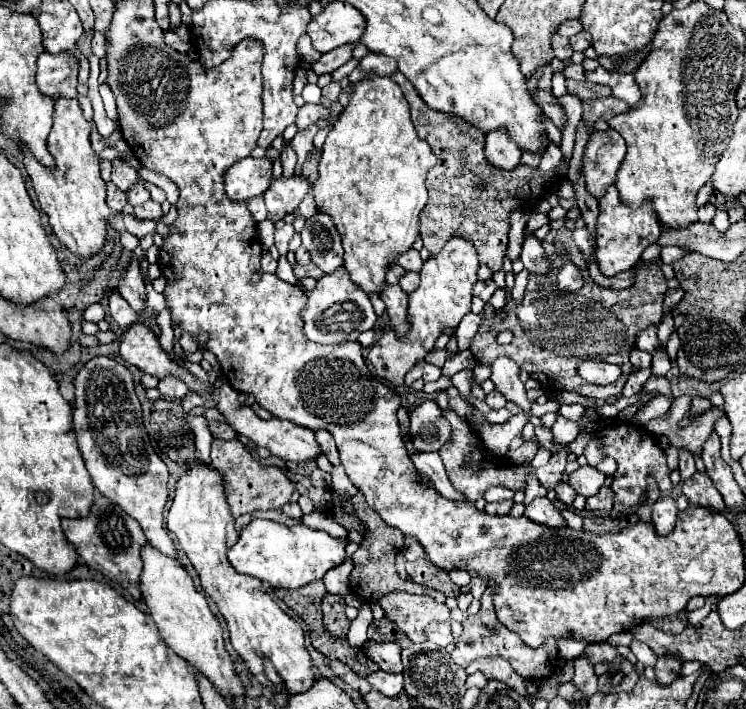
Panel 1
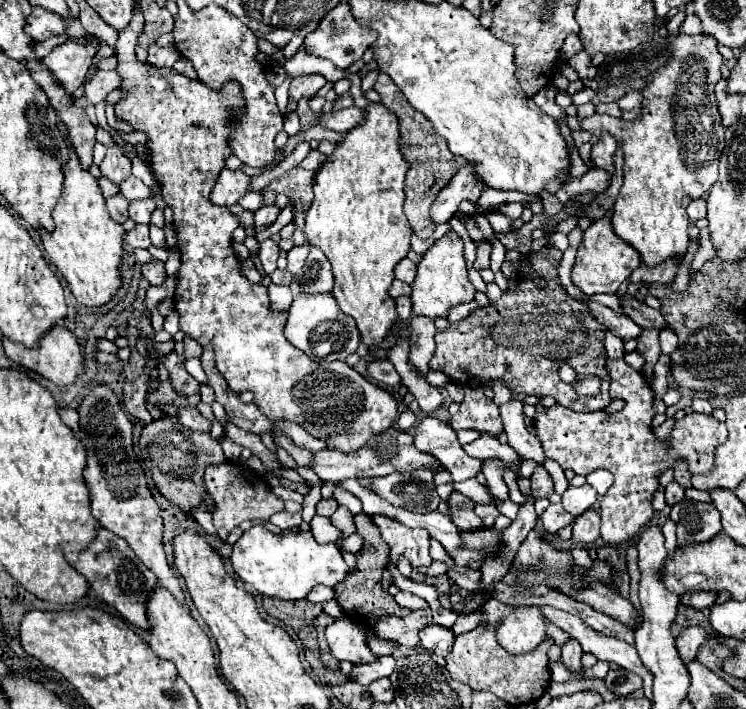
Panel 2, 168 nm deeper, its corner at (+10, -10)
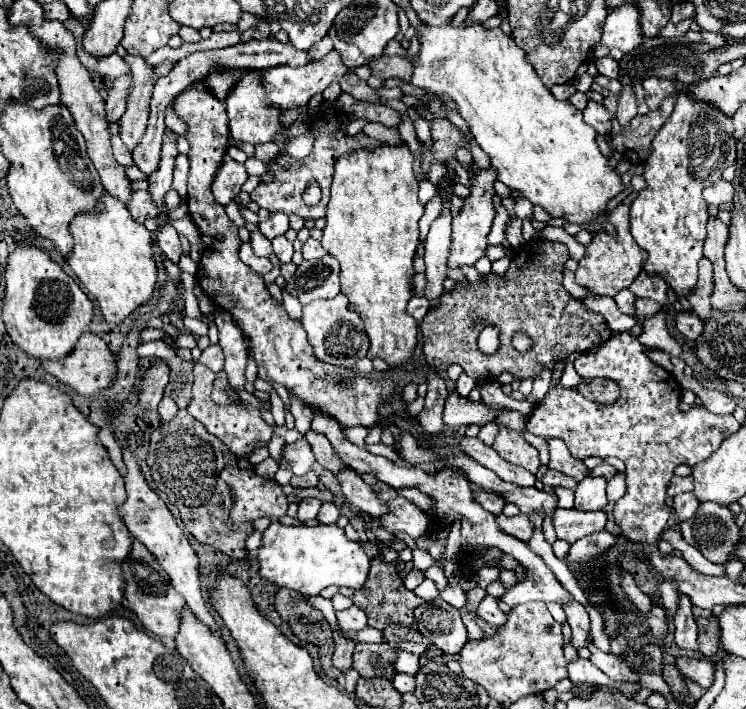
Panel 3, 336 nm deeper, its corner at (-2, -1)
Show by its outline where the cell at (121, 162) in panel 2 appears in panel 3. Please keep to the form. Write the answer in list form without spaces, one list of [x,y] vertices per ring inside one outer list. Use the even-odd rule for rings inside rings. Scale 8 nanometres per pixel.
[[[126,55],[124,63],[130,65],[134,83],[128,97],[126,113],[120,117],[118,125],[120,125],[120,139],[132,153],[138,147],[140,139],[144,137],[144,127],[148,125],[148,103],[152,97],[152,87],[156,83],[156,77],[152,73],[152,67],[146,65],[144,59],[138,55],[136,57]]]

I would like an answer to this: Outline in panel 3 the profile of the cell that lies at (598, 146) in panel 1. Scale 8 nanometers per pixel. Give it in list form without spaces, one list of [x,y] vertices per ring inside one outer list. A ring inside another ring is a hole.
[[[626,85],[622,89],[622,95],[620,95],[620,101],[618,101],[616,121],[620,123],[620,127],[628,127],[632,117],[636,117],[636,97],[632,95],[632,87]]]

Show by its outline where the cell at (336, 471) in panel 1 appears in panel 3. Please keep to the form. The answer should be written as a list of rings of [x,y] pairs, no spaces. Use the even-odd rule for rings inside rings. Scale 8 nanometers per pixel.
[[[324,501],[320,507],[320,513],[318,513],[318,521],[320,523],[336,523],[338,517],[340,517],[340,509],[336,507],[336,503]]]

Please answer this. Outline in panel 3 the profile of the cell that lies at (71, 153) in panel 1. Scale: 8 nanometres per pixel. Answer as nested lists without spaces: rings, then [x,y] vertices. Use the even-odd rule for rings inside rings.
[[[104,193],[96,201],[96,211],[76,215],[70,233],[74,237],[68,265],[84,283],[100,305],[106,321],[120,323],[140,303],[144,303],[156,287],[156,263],[152,253],[152,233],[136,223],[120,199]]]

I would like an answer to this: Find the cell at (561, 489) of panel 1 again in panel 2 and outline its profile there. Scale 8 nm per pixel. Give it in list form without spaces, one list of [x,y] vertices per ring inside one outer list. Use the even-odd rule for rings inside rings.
[[[550,504],[546,508],[546,512],[540,516],[540,520],[542,520],[544,530],[548,534],[558,534],[564,526],[572,526],[576,518],[572,514],[568,514],[568,512],[564,512],[562,504]]]

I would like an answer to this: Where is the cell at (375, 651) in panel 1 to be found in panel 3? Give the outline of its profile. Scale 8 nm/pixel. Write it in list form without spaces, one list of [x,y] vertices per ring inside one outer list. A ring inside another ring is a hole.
[[[356,605],[348,607],[346,611],[338,611],[336,617],[338,617],[340,629],[342,629],[346,635],[348,635],[348,633],[358,633],[358,631],[362,631],[364,627],[368,627],[364,611],[362,611],[360,607],[356,607]]]

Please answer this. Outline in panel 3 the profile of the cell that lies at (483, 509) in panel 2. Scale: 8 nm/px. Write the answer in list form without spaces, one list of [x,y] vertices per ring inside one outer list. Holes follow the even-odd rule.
[[[478,489],[476,491],[476,495],[474,495],[474,499],[486,509],[486,511],[490,511],[490,513],[500,513],[502,509],[504,509],[504,499],[500,499],[500,495],[496,495],[496,493],[492,493],[492,491],[484,491],[484,489]]]

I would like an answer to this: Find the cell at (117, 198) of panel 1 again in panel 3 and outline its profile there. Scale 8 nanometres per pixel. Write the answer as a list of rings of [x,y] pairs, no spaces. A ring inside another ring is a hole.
[[[132,191],[132,197],[128,201],[128,211],[134,217],[134,221],[138,221],[138,223],[144,223],[148,217],[158,215],[148,191]]]

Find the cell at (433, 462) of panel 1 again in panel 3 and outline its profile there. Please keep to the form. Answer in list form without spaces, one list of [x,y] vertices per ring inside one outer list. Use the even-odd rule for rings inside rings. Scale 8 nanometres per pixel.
[[[498,513],[498,515],[496,515],[496,525],[498,525],[504,533],[508,533],[508,535],[520,539],[520,541],[528,541],[528,539],[532,537],[532,523],[530,523],[530,519],[528,519],[526,515],[506,517],[504,513]]]

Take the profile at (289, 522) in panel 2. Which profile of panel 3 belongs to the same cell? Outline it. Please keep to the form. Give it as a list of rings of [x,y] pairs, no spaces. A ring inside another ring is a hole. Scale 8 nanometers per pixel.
[[[302,499],[300,501],[300,505],[298,505],[298,515],[296,515],[296,519],[298,519],[298,523],[304,523],[304,521],[310,521],[310,519],[316,519],[316,515],[318,515],[318,509],[320,509],[320,499]]]

